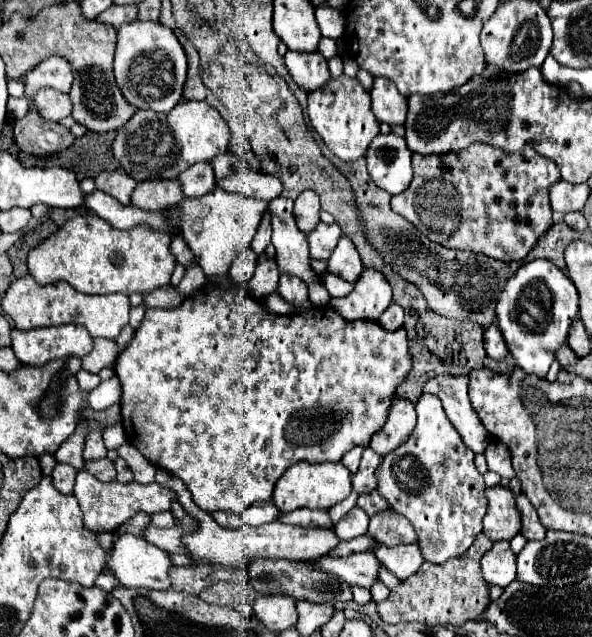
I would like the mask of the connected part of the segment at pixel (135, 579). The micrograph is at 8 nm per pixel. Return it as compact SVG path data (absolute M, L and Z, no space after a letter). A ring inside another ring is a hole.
M124 534L114 542L114 548L110 552L110 562L106 564L106 570L112 570L114 576L118 578L118 582L122 586L128 588L150 588L150 590L168 590L172 586L172 580L168 576L170 568L172 568L172 560L170 554L146 540L142 540L140 536L134 534Z

